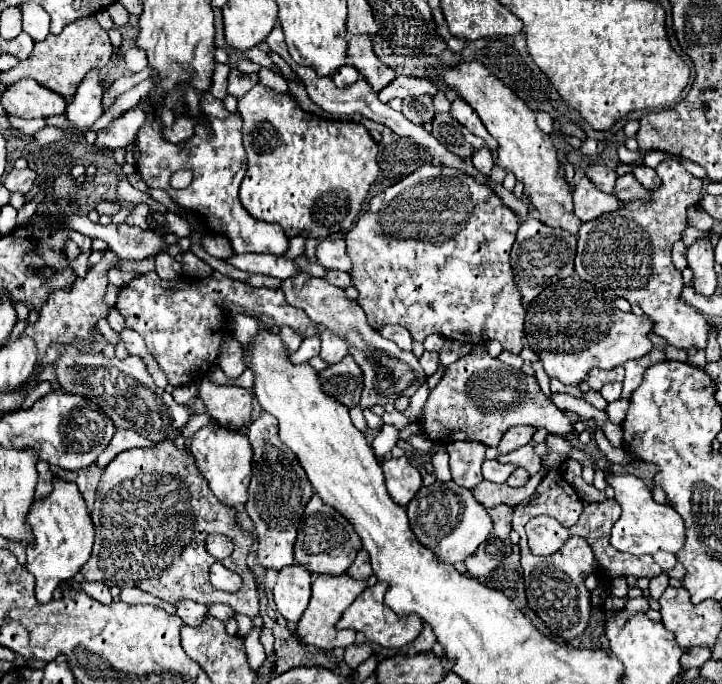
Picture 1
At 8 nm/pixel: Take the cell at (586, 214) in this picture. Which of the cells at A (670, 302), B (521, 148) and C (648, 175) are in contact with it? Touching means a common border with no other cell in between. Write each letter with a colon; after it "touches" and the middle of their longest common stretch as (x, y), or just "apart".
A: touches (602, 214)
B: touches (573, 208)
C: apart

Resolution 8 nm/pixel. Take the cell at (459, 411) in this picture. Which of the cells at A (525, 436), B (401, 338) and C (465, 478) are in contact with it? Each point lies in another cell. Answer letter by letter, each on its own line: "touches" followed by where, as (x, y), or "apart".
A: touches (515, 426)
B: apart
C: touches (466, 440)

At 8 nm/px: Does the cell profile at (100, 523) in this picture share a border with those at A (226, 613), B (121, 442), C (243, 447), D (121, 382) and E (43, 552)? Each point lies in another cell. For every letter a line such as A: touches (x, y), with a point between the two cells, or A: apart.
A: touches (224, 604)
B: touches (127, 450)
C: touches (206, 480)
D: touches (164, 440)
E: touches (93, 540)

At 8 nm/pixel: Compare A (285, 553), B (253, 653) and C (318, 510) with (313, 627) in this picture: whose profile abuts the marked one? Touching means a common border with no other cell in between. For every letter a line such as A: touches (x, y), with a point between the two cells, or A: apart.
A: apart
B: apart
C: touches (332, 575)

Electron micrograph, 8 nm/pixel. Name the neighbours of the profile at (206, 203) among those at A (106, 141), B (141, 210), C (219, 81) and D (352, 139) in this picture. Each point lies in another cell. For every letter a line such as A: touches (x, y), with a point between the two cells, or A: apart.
A: touches (140, 127)
B: apart
C: touches (214, 97)
D: touches (242, 179)

